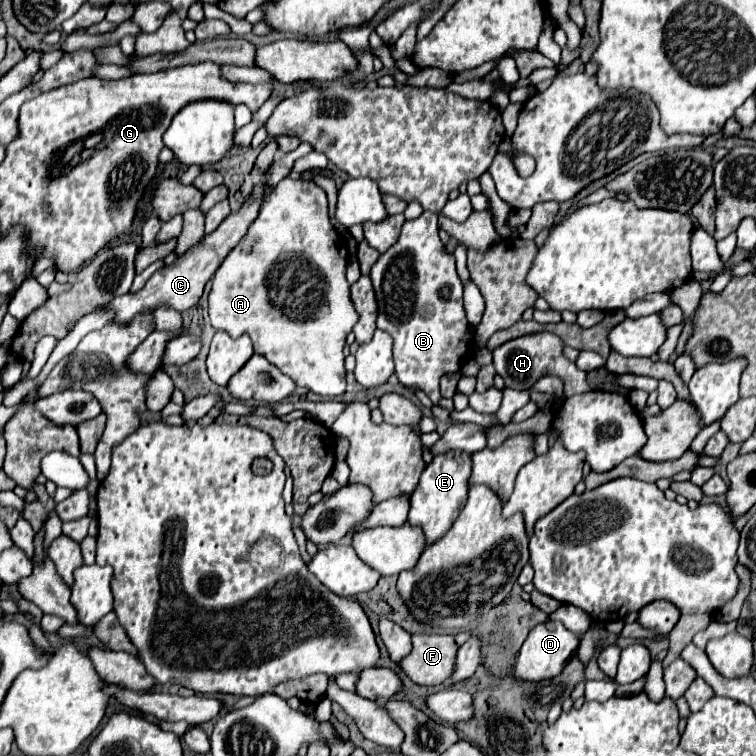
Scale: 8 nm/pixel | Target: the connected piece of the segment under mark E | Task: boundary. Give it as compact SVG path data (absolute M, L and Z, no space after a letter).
M442 452L436 454L430 464L426 464L420 482L410 498L410 514L408 520L414 526L422 526L426 532L426 544L432 544L438 540L456 520L456 516L462 512L468 496L468 480L472 474L472 458L466 452Z

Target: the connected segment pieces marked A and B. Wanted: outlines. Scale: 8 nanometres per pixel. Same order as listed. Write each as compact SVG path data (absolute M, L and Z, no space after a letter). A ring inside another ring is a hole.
M284 178L268 196L244 240L226 256L212 278L212 292L208 296L212 326L228 332L232 338L248 334L254 352L290 376L296 386L322 396L344 394L346 370L342 348L358 320L346 282L346 258L344 240L328 220L326 192L312 180ZM292 260L306 260L320 272L320 282L310 290L310 296L284 296L284 292L272 296L268 280L274 266Z
M424 212L416 220L408 220L402 226L400 240L392 246L370 272L376 300L378 300L378 328L388 332L394 340L394 364L396 378L406 388L418 388L426 392L426 396L436 404L440 400L438 382L444 374L458 372L466 354L472 350L472 328L466 320L462 306L462 282L456 274L454 256L444 252L444 244L438 238L438 214Z

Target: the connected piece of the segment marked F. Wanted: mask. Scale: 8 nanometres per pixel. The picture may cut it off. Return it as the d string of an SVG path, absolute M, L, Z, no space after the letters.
M412 634L412 650L408 656L404 656L398 666L402 672L418 686L438 686L446 684L448 676L452 674L454 660L456 660L458 646L454 644L454 636L446 634Z

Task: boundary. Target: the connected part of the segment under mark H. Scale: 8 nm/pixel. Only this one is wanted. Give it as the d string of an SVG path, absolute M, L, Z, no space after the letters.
M532 334L532 336L516 338L516 340L510 340L510 342L502 344L502 346L498 346L492 352L492 356L494 356L494 366L496 366L498 376L502 376L506 388L512 388L512 390L532 390L534 384L540 378L544 378L544 376L558 376L558 378L564 380L566 396L574 396L574 394L596 390L615 392L623 396L627 395L622 390L588 384L586 372L580 372L574 362L570 362L568 358L564 358L562 350L564 350L564 342L558 336L554 336L554 334Z

